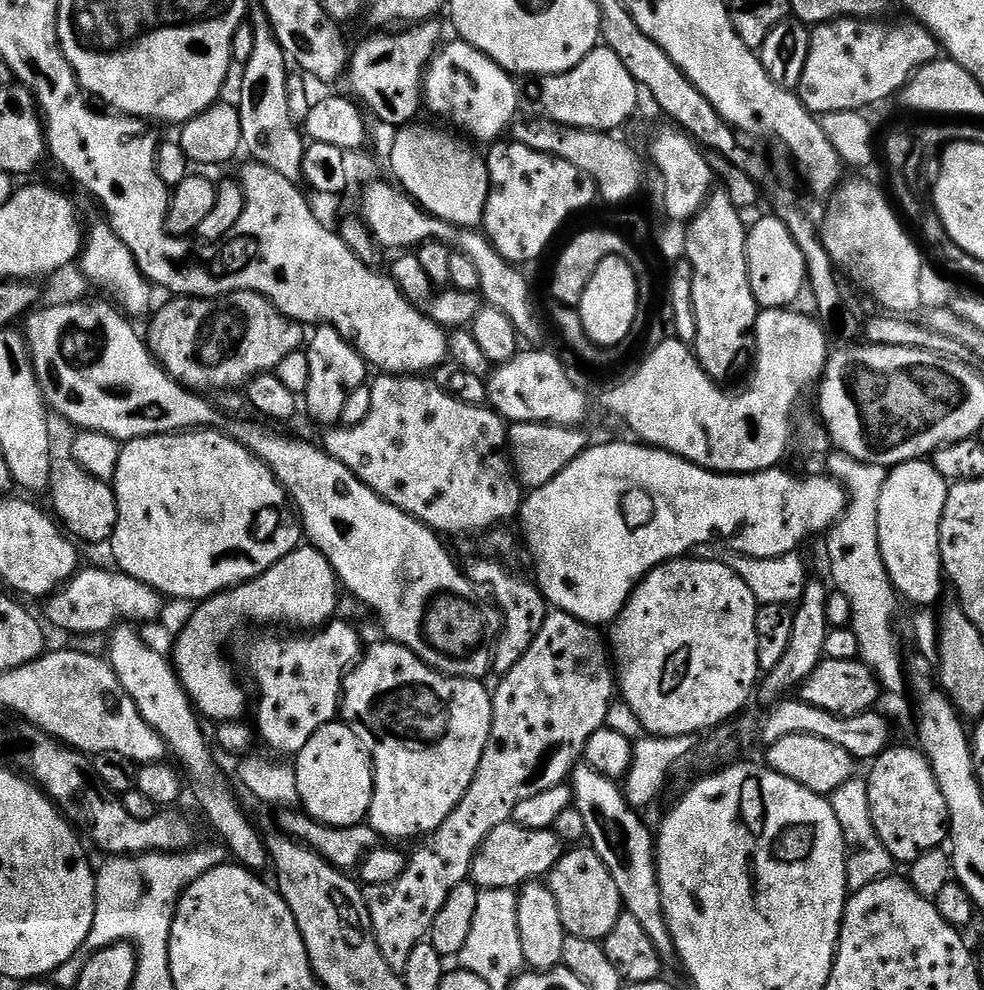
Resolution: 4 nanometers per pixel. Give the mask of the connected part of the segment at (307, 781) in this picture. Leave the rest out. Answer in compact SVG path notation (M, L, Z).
M333 722L322 726L294 757L299 803L303 811L335 828L349 828L367 817L372 801L372 754L350 725Z

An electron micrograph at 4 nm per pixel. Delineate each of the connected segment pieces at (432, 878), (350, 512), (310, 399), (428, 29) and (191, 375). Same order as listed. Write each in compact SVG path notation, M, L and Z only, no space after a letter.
M549 611L546 622L542 622L542 630L538 630L538 638L530 642L530 650L518 658L518 666L514 666L514 670L499 677L500 685L492 692L490 738L482 754L482 762L478 762L474 782L470 782L470 790L466 790L462 802L458 802L450 818L446 818L446 822L442 822L442 826L438 826L438 830L421 843L425 844L408 856L408 865L398 879L389 884L370 884L363 889L374 938L390 970L403 974L414 946L429 939L434 918L438 918L438 910L446 906L450 890L471 877L476 851L490 830L509 823L514 810L526 802L526 798L534 798L534 794L542 794L542 790L565 783L574 765L583 757L586 742L590 742L593 734L604 727L606 710L610 710L614 699L614 668L610 663L609 645L605 637L604 640L600 637L600 632L599 627L570 614Z
M236 418L229 424L232 425L226 428L227 435L248 452L254 453L275 474L298 513L307 543L328 559L343 591L357 596L366 607L372 608L391 643L406 646L423 664L429 664L435 672L444 676L483 681L484 675L492 672L491 643L472 644L457 652L456 643L460 636L499 636L502 627L500 611L495 604L480 601L476 593L479 592L477 585L464 575L459 563L456 565L452 561L451 554L440 541L443 539L437 533L421 520L407 516L398 506L382 500L373 488L367 488L347 466L329 456L323 447L316 445L315 448L300 440L287 440L276 432L267 432L263 423L251 424L248 418Z
M320 326L316 332L307 337L306 351L310 362L310 382L302 393L302 404L308 407L308 416L316 424L336 426L342 418L342 406L346 406L346 398L358 386L362 386L369 379L370 365L360 357L356 345L347 335L336 328Z
M433 18L403 30L377 31L377 36L366 37L351 53L346 69L346 81L348 80L353 92L351 95L369 113L372 111L382 123L389 124L392 130L411 125L415 121L412 119L422 112L424 74L442 44L440 22Z
M232 292L217 299L172 298L172 301L170 301L157 316L156 314L157 312L151 317L151 320L153 320L152 325L148 328L148 336L146 332L146 343L152 355L155 356L157 364L159 364L169 376L173 376L173 378L176 379L179 384L184 385L185 388L191 388L200 394L208 394L208 391L210 391L211 388L216 388L215 390L236 390L241 386L247 385L249 380L262 375L263 372L271 372L275 370L278 366L278 362L282 362L282 358L286 358L286 354L301 351L302 345L306 340L305 325L292 320L290 317L284 316L271 301L264 296L260 296L256 292Z

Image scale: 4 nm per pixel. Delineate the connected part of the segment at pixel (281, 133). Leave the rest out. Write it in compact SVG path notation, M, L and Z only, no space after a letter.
M256 6L251 9L250 23L254 32L254 52L242 65L244 77L240 80L240 125L242 126L243 151L249 152L257 164L269 167L293 182L299 181L303 174L303 156L306 147L301 129L290 118L286 102L286 86L290 75L290 64L278 38L268 25L268 15Z

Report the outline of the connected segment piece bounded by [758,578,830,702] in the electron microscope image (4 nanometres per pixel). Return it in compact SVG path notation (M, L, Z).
M812 578L804 585L804 597L800 599L799 604L795 605L792 613L794 634L790 638L790 650L786 650L786 658L782 658L782 662L778 662L774 670L766 673L758 688L759 695L761 692L768 702L776 702L787 697L791 693L788 692L791 688L792 691L799 689L800 683L810 678L810 674L820 665L820 661L825 659L824 647L830 631L826 618L826 602L830 588L827 583L825 584Z

